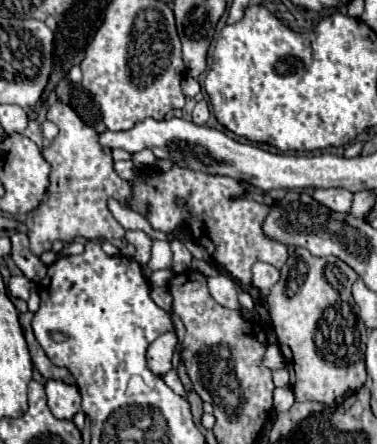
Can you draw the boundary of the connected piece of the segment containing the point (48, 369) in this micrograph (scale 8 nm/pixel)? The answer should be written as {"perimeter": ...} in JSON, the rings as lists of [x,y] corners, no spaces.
{"perimeter":[[[32,312],[20,314],[20,326],[22,326],[22,330],[24,330],[24,336],[26,336],[26,342],[28,342],[28,348],[30,348],[30,356],[32,356],[34,368],[36,368],[46,380],[62,380],[62,382],[66,382],[66,384],[74,384],[74,376],[72,376],[68,370],[58,368],[58,366],[54,366],[54,364],[48,360],[48,356],[44,354],[44,350],[40,348],[40,344],[38,344],[36,338],[34,338],[30,320],[32,320]]]}

